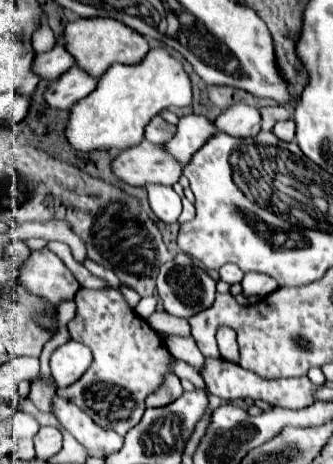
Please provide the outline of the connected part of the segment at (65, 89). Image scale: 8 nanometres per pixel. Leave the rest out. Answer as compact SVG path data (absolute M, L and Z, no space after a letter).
M74 65L72 69L68 69L68 73L60 77L58 83L50 85L50 89L46 91L46 101L54 109L70 111L76 101L88 97L96 89L96 83L96 77Z

